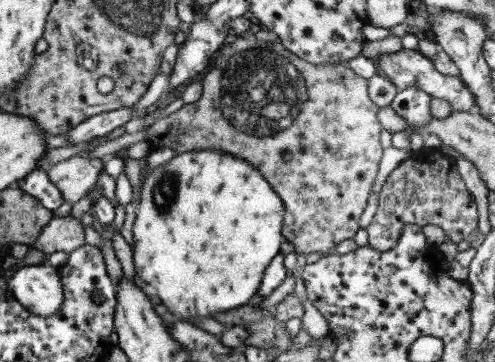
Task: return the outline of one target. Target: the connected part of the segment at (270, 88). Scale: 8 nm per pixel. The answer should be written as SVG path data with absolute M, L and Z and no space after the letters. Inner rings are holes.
M250 34L237 36L233 42L222 44L221 48L214 52L208 65L209 67L203 74L203 79L200 80L202 92L199 99L191 102L191 104L182 105L177 112L169 114L169 116L157 119L153 125L147 128L146 139L143 142L147 142L152 151L169 148L173 155L183 154L183 152L189 152L189 150L217 150L221 154L229 154L233 158L245 160L263 175L270 189L281 199L284 210L280 233L283 240L293 246L295 254L304 256L313 254L313 252L326 254L341 240L352 238L359 230L358 221L363 208L365 208L365 201L370 194L372 182L377 174L377 166L379 166L382 157L382 148L379 144L379 132L382 128L376 118L378 107L368 98L367 80L353 73L346 64L317 65L305 62L305 59L295 56L284 46L281 46L280 42L255 39ZM283 153L289 154L289 160L282 159Z

